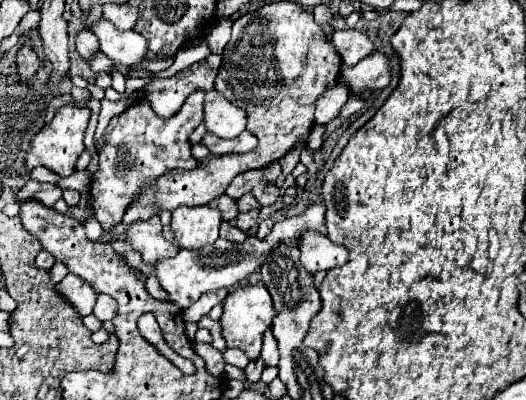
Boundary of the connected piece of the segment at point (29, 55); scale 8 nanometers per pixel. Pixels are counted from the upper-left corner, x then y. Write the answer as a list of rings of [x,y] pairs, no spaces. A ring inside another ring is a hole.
[[[23,45],[21,51],[19,51],[19,55],[17,55],[17,67],[19,67],[21,77],[25,77],[25,79],[33,77],[37,73],[39,65],[41,65],[39,57],[31,51],[31,45]]]

